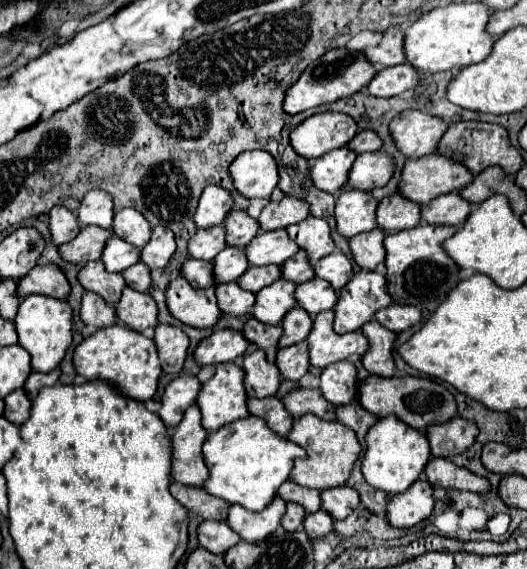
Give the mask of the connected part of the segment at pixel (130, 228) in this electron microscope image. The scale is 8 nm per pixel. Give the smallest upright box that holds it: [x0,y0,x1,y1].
[114,208,152,248]

